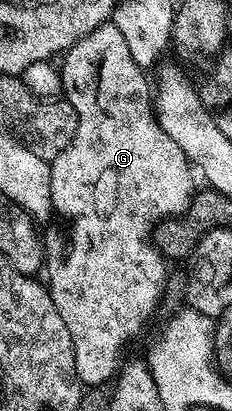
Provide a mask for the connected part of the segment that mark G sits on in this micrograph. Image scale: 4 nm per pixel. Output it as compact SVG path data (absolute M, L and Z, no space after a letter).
M114 24L100 25L94 31L90 31L90 35L86 35L74 45L70 47L67 53L63 54L62 62L59 66L60 78L62 79L62 87L64 92L62 94L63 100L67 104L72 105L74 111L76 112L76 118L78 119L78 127L74 131L74 139L70 143L70 147L66 147L66 151L62 151L62 155L58 155L58 159L51 161L52 170L50 171L50 195L52 196L52 212L58 218L61 217L60 225L61 229L56 229L53 231L49 237L45 236L43 238L42 244L44 247L44 256L46 258L46 274L48 273L48 278L46 278L46 284L48 287L48 293L54 299L54 307L58 307L58 315L62 315L62 323L66 323L66 327L70 331L70 339L72 340L72 350L74 351L74 363L76 364L76 373L80 377L80 384L84 387L91 387L93 385L100 385L104 381L112 381L113 378L117 376L118 370L121 368L122 360L120 361L120 356L124 353L124 344L127 343L131 337L136 337L140 333L140 328L147 323L152 317L152 312L158 309L161 304L164 287L166 284L166 272L164 273L164 265L166 266L165 258L161 257L160 253L157 252L155 244L150 243L150 238L152 236L153 228L158 222L163 221L166 217L175 217L177 213L186 211L186 207L192 201L192 195L194 192L194 186L192 186L192 173L194 177L194 169L188 160L188 156L182 151L182 147L178 147L178 143L174 143L174 139L170 139L170 135L166 135L166 131L162 131L160 122L154 112L153 106L150 104L150 89L148 93L148 81L146 78L145 70L140 69L134 59L130 56L130 51L126 48L126 39L122 39L122 31L118 31L118 27Z

